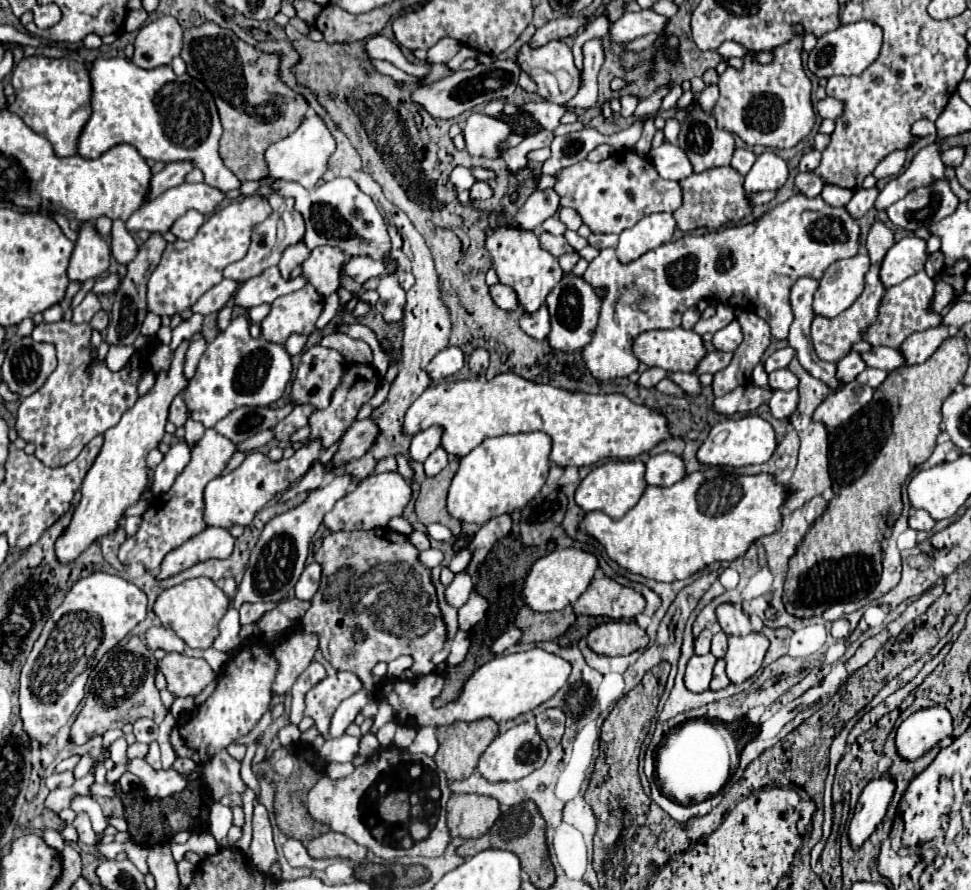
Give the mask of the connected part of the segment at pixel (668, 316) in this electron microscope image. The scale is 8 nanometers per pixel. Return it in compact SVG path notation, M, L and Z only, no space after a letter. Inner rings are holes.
M796 194L786 202L774 206L770 212L760 216L758 220L744 224L744 226L730 226L716 232L708 232L702 236L684 234L676 242L668 242L658 246L656 250L646 252L638 260L630 264L620 264L616 252L612 248L600 250L600 254L588 264L584 272L584 280L594 288L606 288L606 296L600 310L598 328L590 344L584 346L582 358L596 380L614 380L622 376L630 376L638 370L638 358L632 354L632 340L644 330L656 328L676 328L681 326L682 314L690 306L698 304L700 300L720 302L724 306L738 306L740 310L750 310L764 318L776 340L788 338L788 330L792 324L794 314L788 312L790 308L790 288L802 276L812 276L816 280L822 278L824 270L842 260L856 256L858 252L858 234L860 228L856 220L846 212L846 208L832 208L828 206L822 196L806 198L804 194Z

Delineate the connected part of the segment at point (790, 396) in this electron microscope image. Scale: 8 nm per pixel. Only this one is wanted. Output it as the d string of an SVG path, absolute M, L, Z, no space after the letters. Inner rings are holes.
M774 390L768 402L772 416L780 420L788 420L790 414L796 410L796 404L798 404L798 390Z

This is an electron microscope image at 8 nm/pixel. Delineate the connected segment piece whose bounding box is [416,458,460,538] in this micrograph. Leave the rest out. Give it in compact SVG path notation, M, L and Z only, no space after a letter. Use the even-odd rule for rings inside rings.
M458 458L450 460L450 464L434 478L426 478L420 486L420 496L416 500L416 516L418 520L428 526L432 522L440 522L450 528L450 532L458 538L460 536L460 522L452 518L446 510L446 494L448 486L458 470Z

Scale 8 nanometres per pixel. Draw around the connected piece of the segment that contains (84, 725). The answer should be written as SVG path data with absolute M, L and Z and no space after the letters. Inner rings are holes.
M132 636L124 646L112 648L104 660L96 666L94 678L84 702L82 712L72 724L70 740L74 744L86 744L90 738L104 734L110 728L122 728L128 722L136 722L144 716L152 718L160 724L166 716L166 708L162 706L160 692L154 686L154 676L158 672L158 660L154 658L152 650L148 650L146 642L138 636Z

